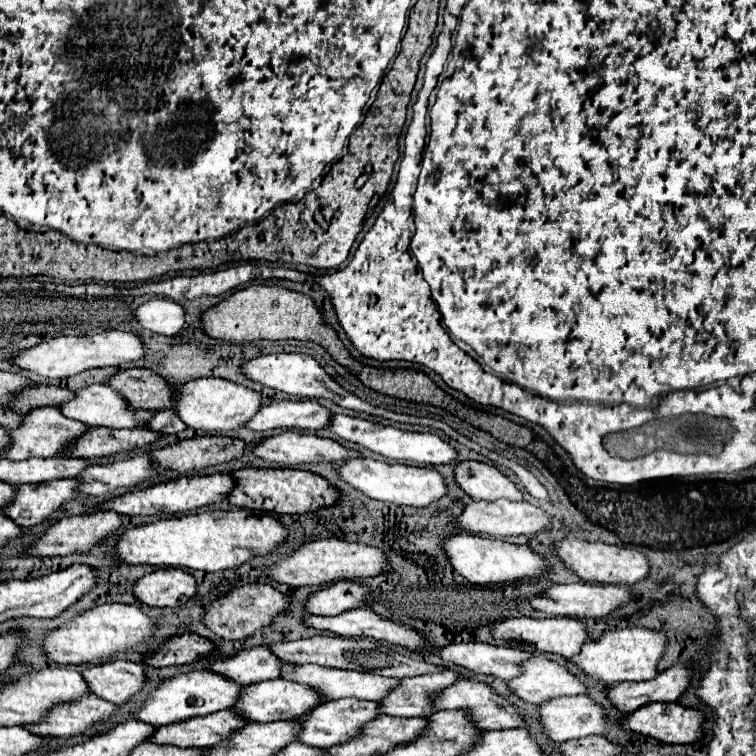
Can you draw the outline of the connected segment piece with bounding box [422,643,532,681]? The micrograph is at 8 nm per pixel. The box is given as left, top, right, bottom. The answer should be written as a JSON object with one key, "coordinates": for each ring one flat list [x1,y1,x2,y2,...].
{"coordinates":[[458,643,458,645,446,645,440,649,424,649,422,653,434,653,442,657,442,661,464,667,472,673,480,675,492,675,500,677,504,681,512,679,516,675,516,667,520,667,520,661,532,657,532,653,504,647,504,645,488,645,488,643]]}

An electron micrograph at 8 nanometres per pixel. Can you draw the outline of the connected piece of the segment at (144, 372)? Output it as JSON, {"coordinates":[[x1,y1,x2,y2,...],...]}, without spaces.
{"coordinates":[[150,369,118,371,108,379,108,385,128,401,130,409,172,409,174,385]]}

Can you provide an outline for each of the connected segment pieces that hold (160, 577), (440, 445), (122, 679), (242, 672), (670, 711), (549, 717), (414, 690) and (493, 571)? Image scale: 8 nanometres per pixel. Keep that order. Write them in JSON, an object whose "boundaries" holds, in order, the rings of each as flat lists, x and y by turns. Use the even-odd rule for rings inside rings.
{"boundaries":[[[158,569,140,577,132,595,148,607,176,607,196,593,196,581,184,569]],[[332,415,328,429,340,439,358,443,358,445,362,445,362,447,366,447,386,459,392,459,392,461,442,465,442,463,450,463,456,459,456,451,434,433,410,433,410,431,402,431,402,429,396,429,390,425,384,427,380,423,372,423,372,421,364,421,364,419,356,419,356,417,346,417,346,415]],[[106,661,82,671,90,691,114,705,126,703,144,683,144,667,132,661]],[[252,647,252,649,240,649,238,653,214,661,208,671,222,675,238,685,258,683,260,679,276,679,280,677,280,659,272,659,270,651,266,647]],[[648,703,622,721,622,729,662,743,694,743,702,737,704,717,678,703]],[[586,695,558,697,540,703,538,721,544,735,556,743,606,733,606,715,602,707]],[[454,671,402,677,400,683,378,703,380,711,398,717,428,717,434,713,432,703,428,703,428,695,434,695,440,687,448,687,448,683,454,681,458,681]],[[452,535,440,543,440,549,446,553,452,567,470,583,474,585,488,585,488,583,504,583,504,581,516,581,524,577,538,577,546,571,544,557,534,553,528,547,510,545,500,539,486,539,480,535]]]}

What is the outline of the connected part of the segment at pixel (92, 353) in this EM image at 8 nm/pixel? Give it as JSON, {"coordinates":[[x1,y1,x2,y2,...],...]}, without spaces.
{"coordinates":[[100,331,96,335,82,335,82,337,54,337,48,341,42,341,30,349,22,349,16,355,8,359,10,365,34,371,48,379,66,379,72,375,78,375,86,369,94,367,106,367,106,365,122,365,132,363,144,357,144,347,140,339,126,331]]}

